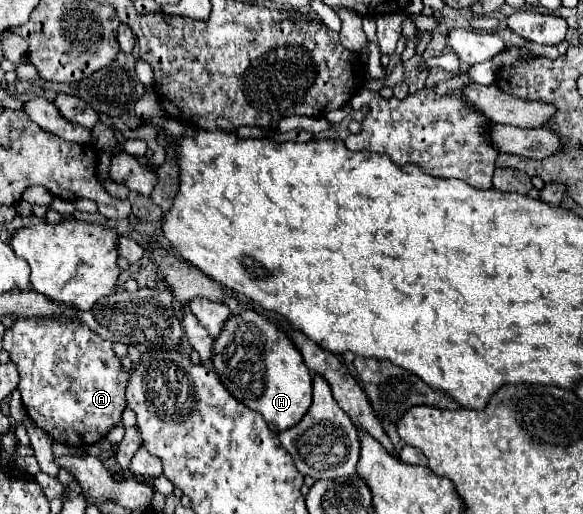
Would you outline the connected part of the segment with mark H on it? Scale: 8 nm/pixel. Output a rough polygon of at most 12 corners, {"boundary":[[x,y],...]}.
{"boundary":[[254,309],[230,315],[210,361],[272,431],[312,403],[294,341]]}

